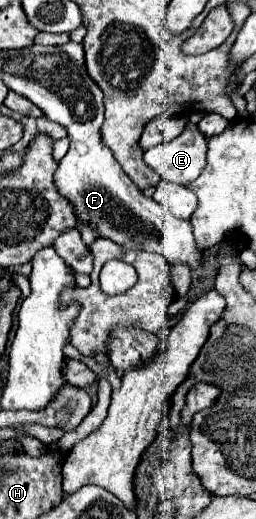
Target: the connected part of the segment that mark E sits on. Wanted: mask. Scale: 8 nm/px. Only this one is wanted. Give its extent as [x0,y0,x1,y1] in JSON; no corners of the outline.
[144,130,206,186]

